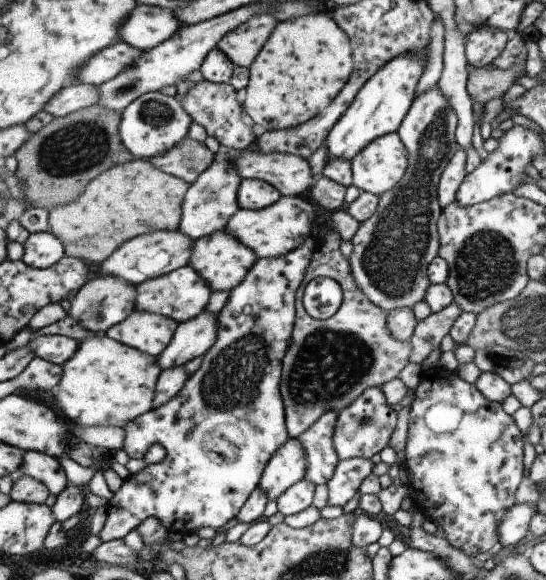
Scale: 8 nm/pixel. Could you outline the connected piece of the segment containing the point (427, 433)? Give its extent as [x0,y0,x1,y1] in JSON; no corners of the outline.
[404,368,523,557]

